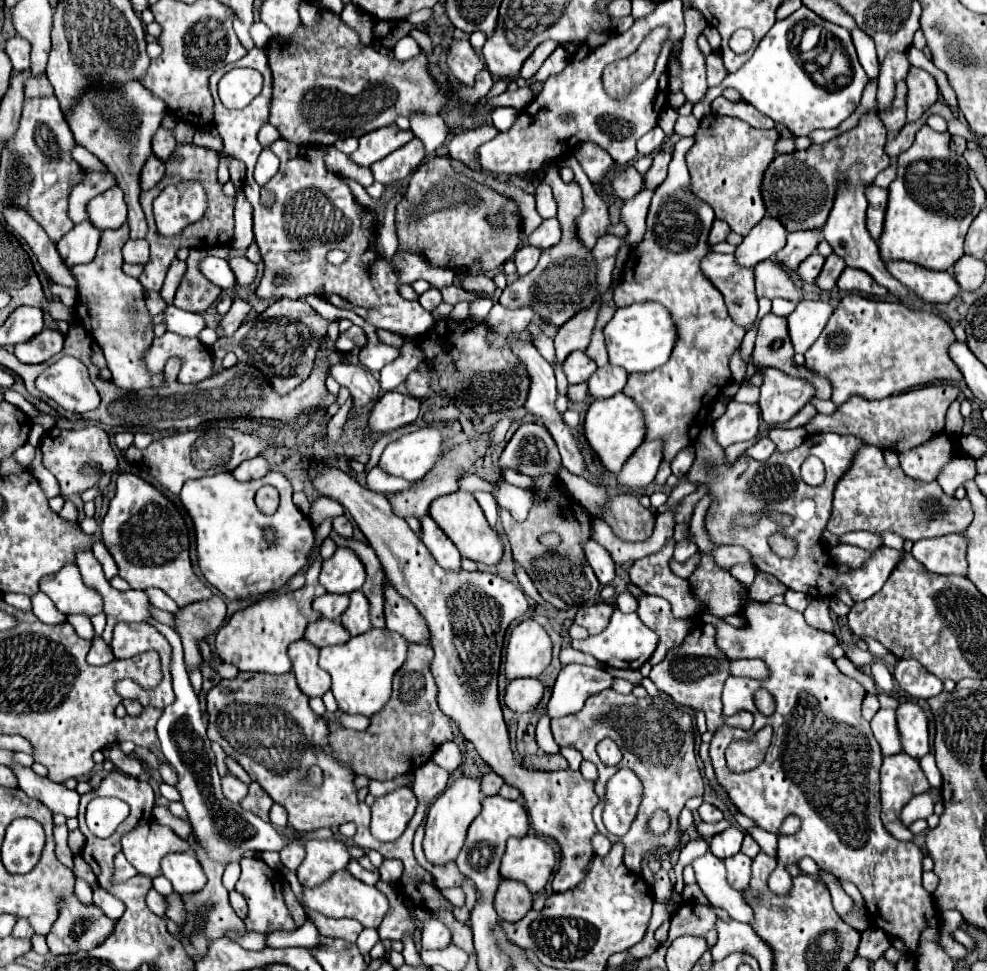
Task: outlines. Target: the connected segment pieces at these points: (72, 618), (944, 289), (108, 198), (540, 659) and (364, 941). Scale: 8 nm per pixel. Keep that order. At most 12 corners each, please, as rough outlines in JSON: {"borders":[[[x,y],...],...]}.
{"borders":[[[70,614],[68,622],[78,636],[94,638],[94,626],[88,616]],[[888,262],[916,298],[950,302],[960,286],[948,272]],[[112,186],[88,202],[88,220],[100,232],[126,222],[124,192]],[[534,620],[514,626],[506,646],[508,680],[536,678],[552,642]],[[364,928],[356,940],[362,954],[378,942],[374,928]]]}

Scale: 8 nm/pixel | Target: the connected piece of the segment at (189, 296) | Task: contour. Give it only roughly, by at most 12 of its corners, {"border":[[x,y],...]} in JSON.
{"border":[[190,250],[172,302],[202,312],[222,290],[198,270],[204,250]]}

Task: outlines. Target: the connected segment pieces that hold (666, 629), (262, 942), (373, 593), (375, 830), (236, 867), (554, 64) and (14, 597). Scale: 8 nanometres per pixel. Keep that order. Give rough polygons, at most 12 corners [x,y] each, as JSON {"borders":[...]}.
{"borders":[[[642,594],[638,616],[658,634],[648,660],[658,664],[678,646],[694,620],[676,618],[664,598]],[[246,932],[238,938],[228,934],[230,940],[236,940],[246,950],[264,950],[266,934]],[[334,530],[338,546],[354,550],[364,564],[362,592],[370,602],[374,628],[384,628],[384,570],[368,544],[344,538]],[[398,788],[372,806],[372,836],[394,842],[414,816],[416,796]],[[240,862],[228,864],[224,886],[232,890],[240,876]],[[564,46],[548,56],[532,78],[518,76],[515,82],[520,88],[530,88],[545,82],[548,76],[562,72],[568,64]],[[6,594],[4,600],[20,610],[32,610],[24,594]]]}

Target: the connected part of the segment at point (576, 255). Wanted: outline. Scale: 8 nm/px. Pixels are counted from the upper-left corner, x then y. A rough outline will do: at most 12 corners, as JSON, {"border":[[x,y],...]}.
{"border":[[554,164],[544,182],[562,238],[504,288],[500,304],[530,306],[560,328],[600,292],[596,260],[578,240],[582,190]]}

